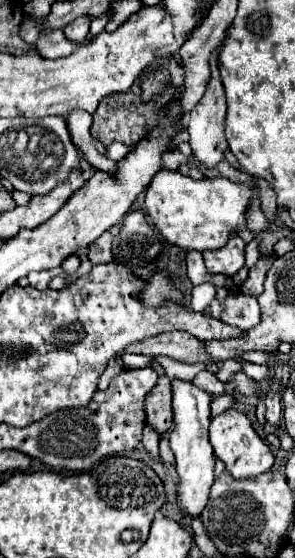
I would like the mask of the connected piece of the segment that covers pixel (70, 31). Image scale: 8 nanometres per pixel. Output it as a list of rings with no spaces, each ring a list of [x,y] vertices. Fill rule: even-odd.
[[[78,17],[76,21],[72,21],[70,25],[64,27],[66,39],[76,41],[76,43],[84,41],[86,35],[88,35],[88,31],[90,31],[90,17]]]

